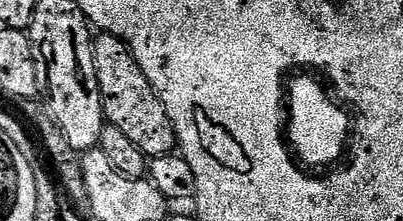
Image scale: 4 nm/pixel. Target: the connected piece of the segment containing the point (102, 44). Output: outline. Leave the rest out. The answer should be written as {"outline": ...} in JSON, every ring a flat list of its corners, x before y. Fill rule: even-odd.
{"outline":[[95,35,94,61,107,121,113,127,124,130,124,134,128,134,128,138,132,138,132,142,140,146,146,157,171,155,178,148,178,136,174,133,174,127,160,98,154,93,154,87,130,53,130,47,115,36]]}

